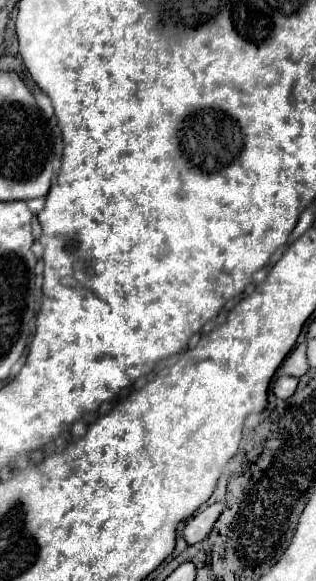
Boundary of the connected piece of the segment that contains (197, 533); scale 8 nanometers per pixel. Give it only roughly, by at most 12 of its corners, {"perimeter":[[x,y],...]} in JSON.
{"perimeter":[[225,503],[209,505],[183,529],[185,541],[195,545],[209,535]]}

